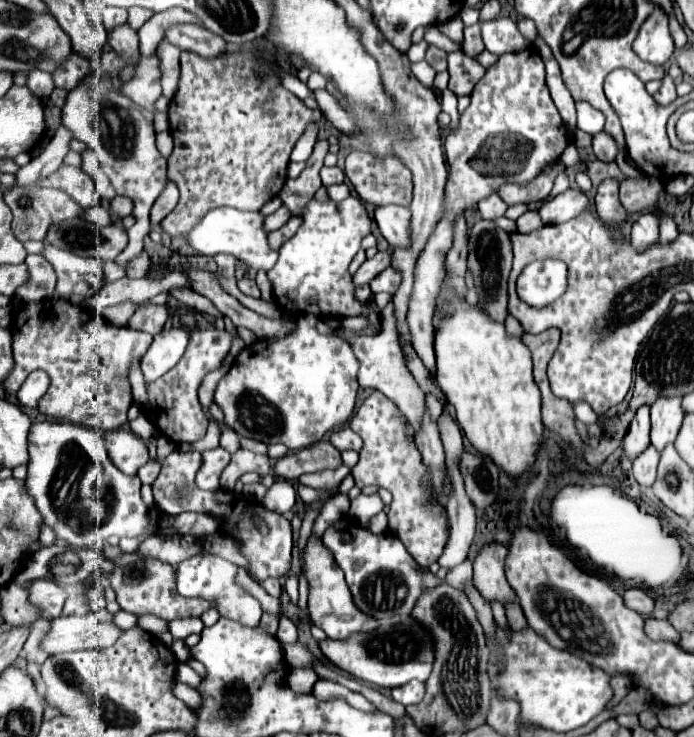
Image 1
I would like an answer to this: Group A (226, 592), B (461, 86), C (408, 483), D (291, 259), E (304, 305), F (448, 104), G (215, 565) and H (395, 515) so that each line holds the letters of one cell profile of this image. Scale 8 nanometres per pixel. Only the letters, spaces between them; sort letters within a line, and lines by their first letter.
A G
B
C H
D E
F

